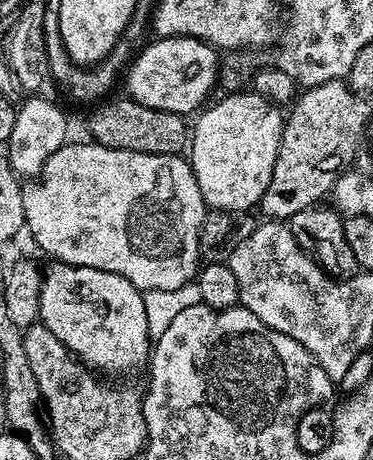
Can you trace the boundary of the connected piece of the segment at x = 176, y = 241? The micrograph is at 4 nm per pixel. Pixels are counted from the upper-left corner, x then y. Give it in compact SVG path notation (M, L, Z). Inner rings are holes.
M83 140L83 142L71 141L61 146L52 156L48 156L45 166L40 171L42 186L27 185L22 191L24 200L24 216L26 217L25 229L30 230L34 242L46 254L51 254L51 259L64 262L67 266L83 266L84 268L100 268L104 272L116 272L124 276L132 285L145 292L147 290L171 290L180 288L184 284L195 281L200 269L200 232L208 213L208 207L200 196L200 184L196 184L194 169L190 167L185 157L177 154L145 154L144 152L124 152L104 148L96 142Z

